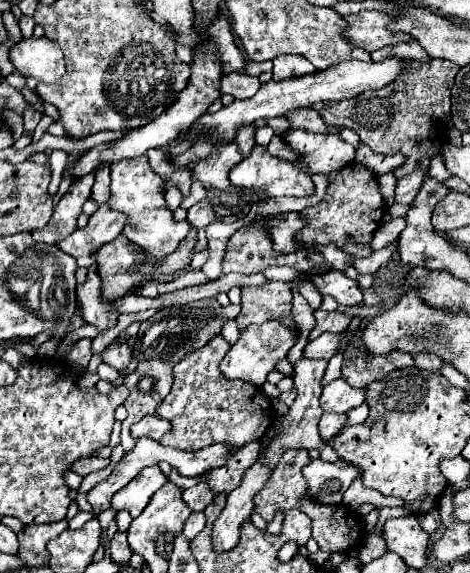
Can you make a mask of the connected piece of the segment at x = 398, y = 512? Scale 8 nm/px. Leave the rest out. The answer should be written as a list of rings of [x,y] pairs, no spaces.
[[[378,508],[378,509],[379,509],[379,518],[376,524],[376,528],[381,535],[384,522],[386,522],[386,520],[390,520],[390,518],[402,518],[402,516],[412,516],[408,508]]]

